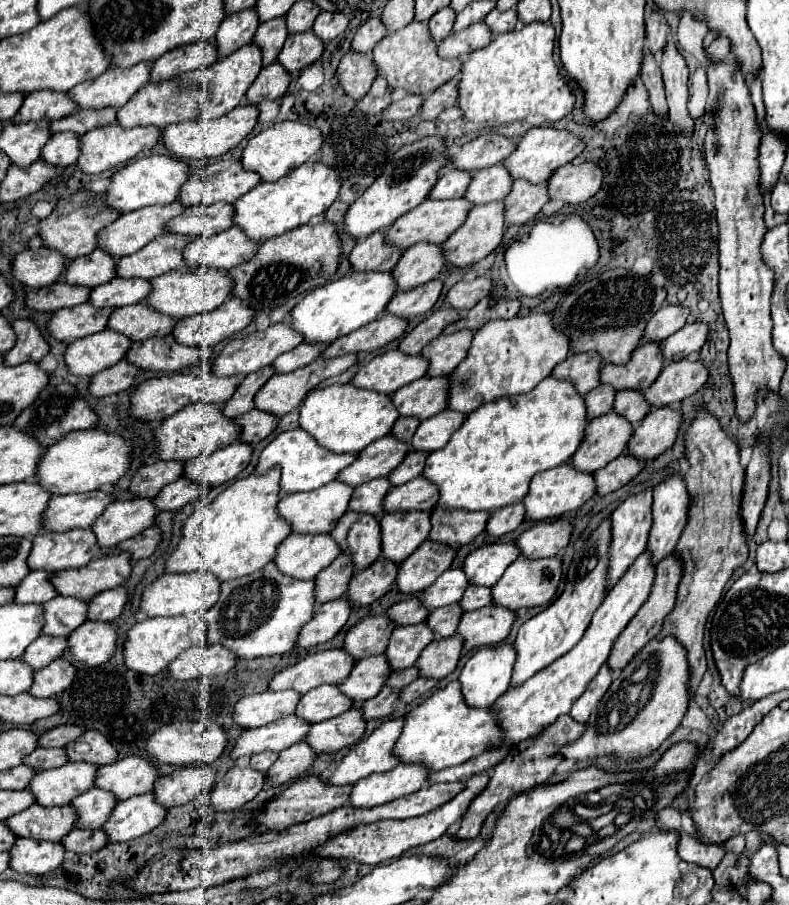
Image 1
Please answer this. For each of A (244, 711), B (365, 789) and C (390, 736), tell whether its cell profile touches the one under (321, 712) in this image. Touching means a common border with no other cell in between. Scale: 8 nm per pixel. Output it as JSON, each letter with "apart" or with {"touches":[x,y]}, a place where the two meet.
{"A":{"touches":[297,703]},"B":"apart","C":"apart"}

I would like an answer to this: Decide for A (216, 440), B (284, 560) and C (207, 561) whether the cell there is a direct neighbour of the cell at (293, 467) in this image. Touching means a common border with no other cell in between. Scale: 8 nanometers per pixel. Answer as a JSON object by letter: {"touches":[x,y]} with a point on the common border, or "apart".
{"A":"apart","B":"apart","C":{"touches":[279,474]}}

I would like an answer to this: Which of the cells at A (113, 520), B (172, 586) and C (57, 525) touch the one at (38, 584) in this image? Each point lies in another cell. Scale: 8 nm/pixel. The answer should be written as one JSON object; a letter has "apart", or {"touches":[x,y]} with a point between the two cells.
{"A":"apart","B":"apart","C":"apart"}

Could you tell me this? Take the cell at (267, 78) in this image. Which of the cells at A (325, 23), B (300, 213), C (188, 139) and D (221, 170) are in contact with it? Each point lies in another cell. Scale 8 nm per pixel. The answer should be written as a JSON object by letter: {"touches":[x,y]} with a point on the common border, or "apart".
{"A":"apart","B":"apart","C":{"touches":[250,103]},"D":"apart"}

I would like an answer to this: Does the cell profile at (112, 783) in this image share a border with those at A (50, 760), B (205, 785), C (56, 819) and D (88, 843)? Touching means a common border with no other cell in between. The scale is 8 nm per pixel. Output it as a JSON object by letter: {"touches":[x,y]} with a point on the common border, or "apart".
{"A":"apart","B":{"touches":[155,783]},"C":"apart","D":"apart"}

